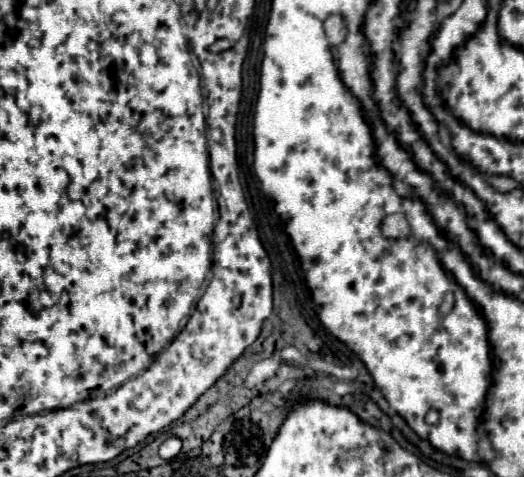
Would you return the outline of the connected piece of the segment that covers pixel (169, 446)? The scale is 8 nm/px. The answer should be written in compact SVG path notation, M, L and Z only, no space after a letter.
M170 437L170 439L166 439L160 445L160 457L170 461L170 459L174 459L180 453L180 449L182 449L182 441L178 437Z

